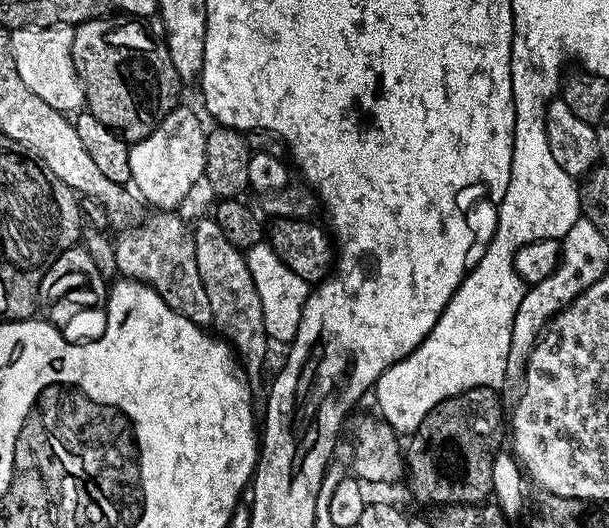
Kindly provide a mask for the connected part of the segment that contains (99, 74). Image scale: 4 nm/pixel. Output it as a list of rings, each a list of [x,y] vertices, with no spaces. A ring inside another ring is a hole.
[[[96,18],[78,25],[73,34],[73,62],[83,87],[87,89],[86,107],[105,126],[118,130],[125,134],[128,141],[143,140],[154,132],[157,122],[165,116],[164,109],[171,110],[176,107],[175,95],[179,92],[181,81],[177,70],[173,66],[173,58],[169,58],[169,50],[162,39],[159,40],[146,28],[146,23],[135,18],[124,19],[124,24],[118,24],[115,20],[103,20]],[[147,56],[157,63],[163,64],[163,85],[159,92],[163,95],[164,109],[150,108],[145,101],[139,100],[135,92],[131,92],[124,102],[121,97],[115,96],[123,88],[123,76],[119,73],[119,63],[132,64],[139,68],[146,62]]]

